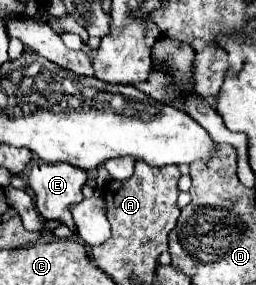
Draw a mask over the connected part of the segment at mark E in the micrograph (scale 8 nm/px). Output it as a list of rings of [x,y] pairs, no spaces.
[[[35,161],[27,181],[35,193],[37,211],[45,219],[61,219],[65,225],[75,229],[69,205],[83,199],[81,187],[87,183],[87,171],[65,163]]]

